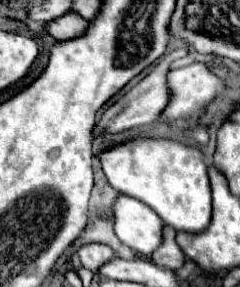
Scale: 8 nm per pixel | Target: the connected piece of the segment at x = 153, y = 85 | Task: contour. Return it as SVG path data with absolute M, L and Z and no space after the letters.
M177 50L177 52L163 56L163 60L147 74L147 78L143 78L139 84L135 84L123 98L119 98L113 106L109 106L105 110L105 114L101 116L101 122L95 124L95 138L99 134L113 134L113 132L123 132L123 130L129 130L135 126L145 126L145 124L151 124L153 120L159 118L159 114L163 112L163 106L167 106L165 74L169 70L169 64L177 58L177 54L185 54L185 50Z

